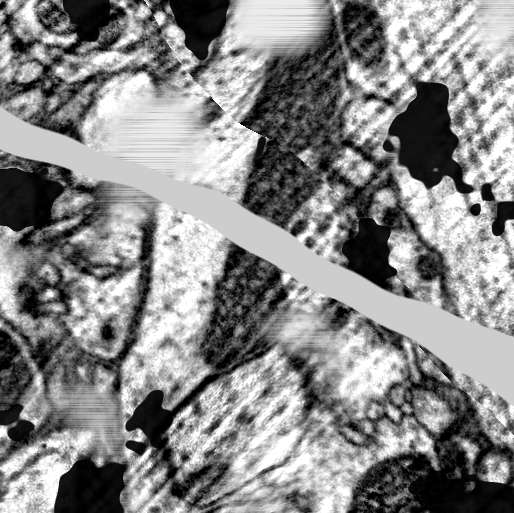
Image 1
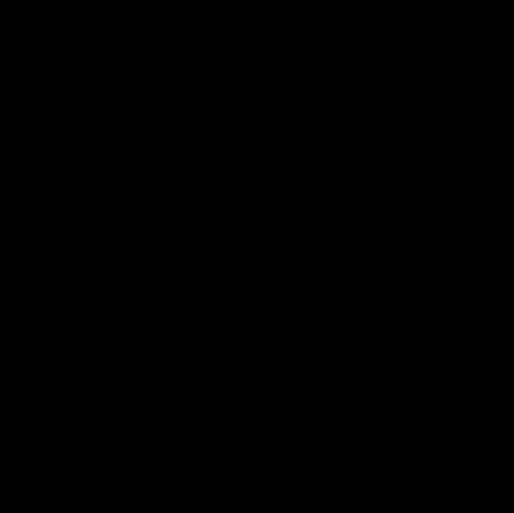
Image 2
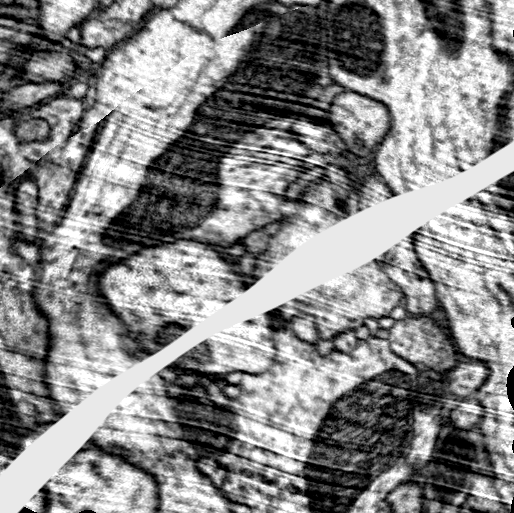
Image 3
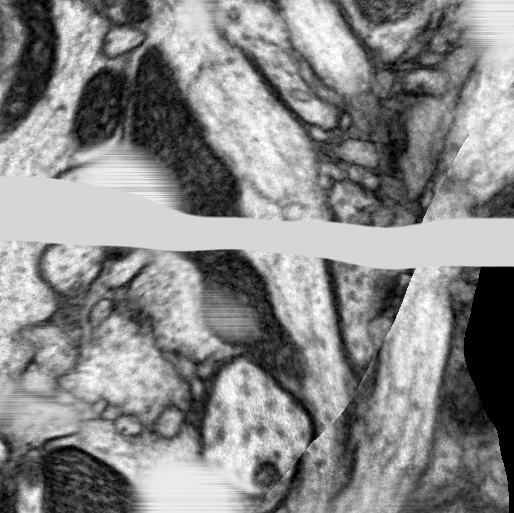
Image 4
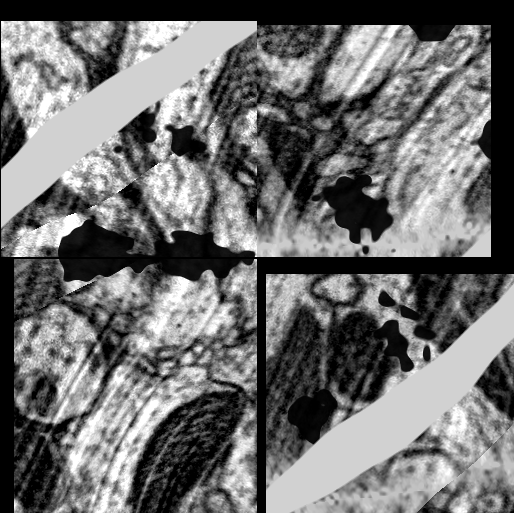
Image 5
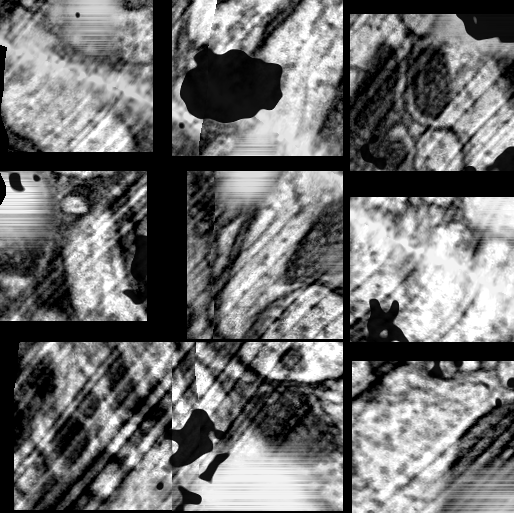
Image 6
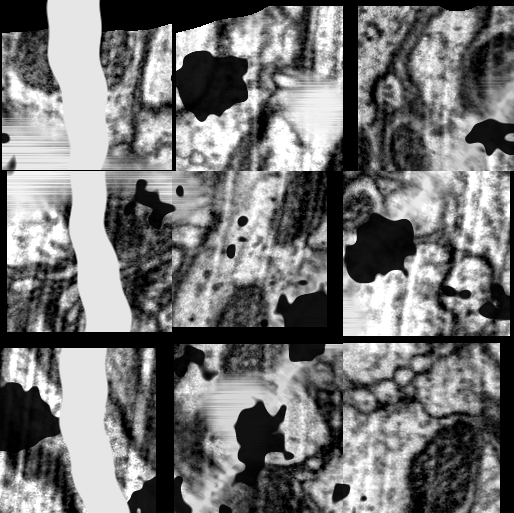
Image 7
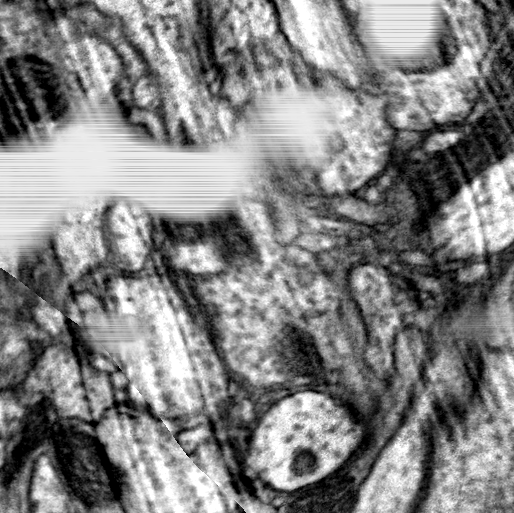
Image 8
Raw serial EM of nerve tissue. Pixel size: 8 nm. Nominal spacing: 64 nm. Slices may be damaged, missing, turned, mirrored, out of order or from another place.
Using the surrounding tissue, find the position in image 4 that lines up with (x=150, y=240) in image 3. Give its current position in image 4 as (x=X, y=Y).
(x=266, y=363)

